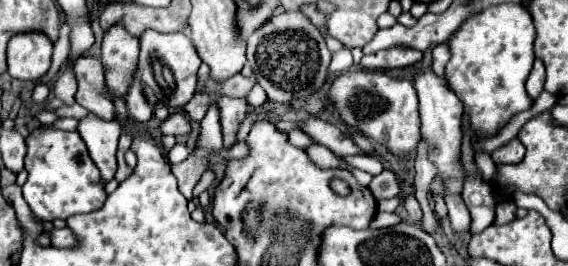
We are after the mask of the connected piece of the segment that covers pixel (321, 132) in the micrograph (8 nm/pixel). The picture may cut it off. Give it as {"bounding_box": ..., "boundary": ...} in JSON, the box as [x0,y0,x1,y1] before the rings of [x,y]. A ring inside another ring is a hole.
{"bounding_box":[298,118,368,156],"boundary":[[[308,118],[306,122],[298,122],[298,124],[300,124],[300,130],[304,134],[308,134],[316,144],[326,146],[328,150],[332,150],[338,156],[344,156],[344,154],[368,154],[362,148],[358,148],[348,136],[344,136],[340,128],[328,124],[324,120],[320,120],[320,118]]]}

